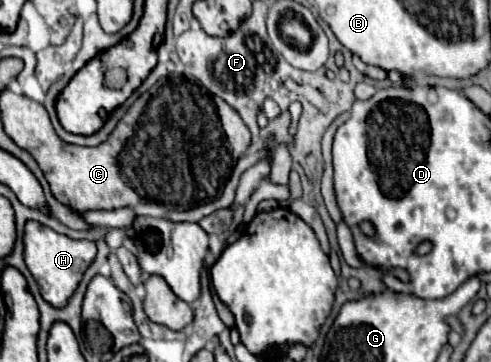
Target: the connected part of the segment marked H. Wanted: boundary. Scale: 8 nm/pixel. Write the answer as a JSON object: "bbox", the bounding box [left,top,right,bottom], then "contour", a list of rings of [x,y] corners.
{"bbox":[24,221,96,307],"contour":[[[36,221],[26,223],[24,259],[26,259],[26,265],[32,273],[32,277],[36,279],[36,283],[42,291],[42,297],[52,307],[66,307],[66,303],[78,289],[78,283],[80,283],[84,271],[92,265],[92,261],[96,257],[96,251],[92,247],[94,247],[94,243],[90,243],[90,241],[74,241],[66,235],[52,231],[50,227],[42,227]]]}

